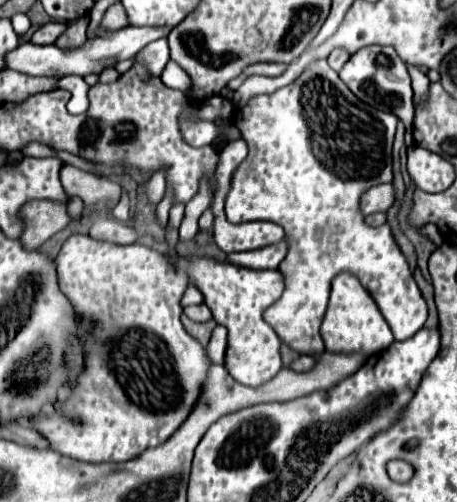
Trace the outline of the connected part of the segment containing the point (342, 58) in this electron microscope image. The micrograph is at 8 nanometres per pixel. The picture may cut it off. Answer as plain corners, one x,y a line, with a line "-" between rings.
333,49
333,51
331,51
331,55
327,57
329,65
331,65
335,71
339,71
347,59
349,59
349,53
347,53
347,51
343,51
343,49

